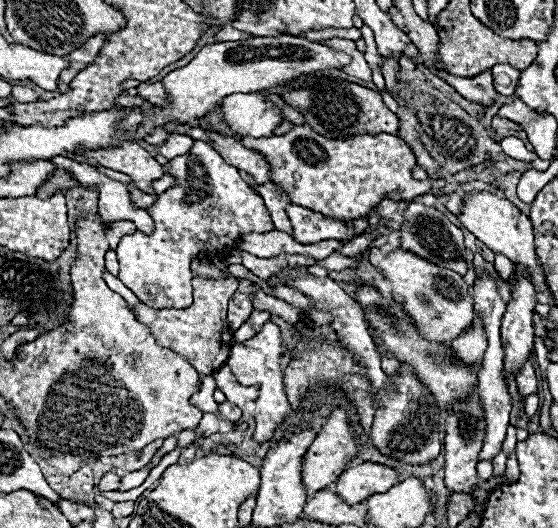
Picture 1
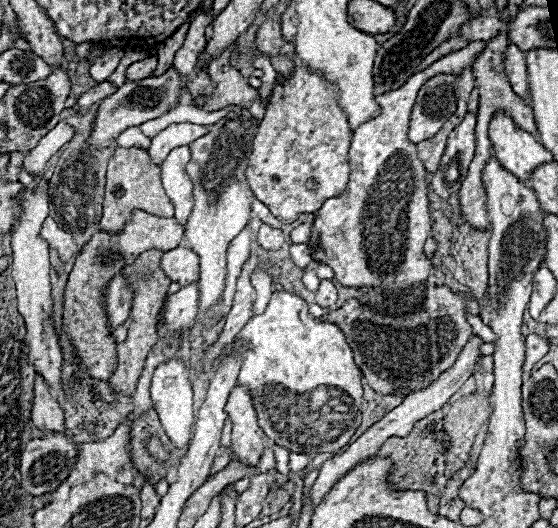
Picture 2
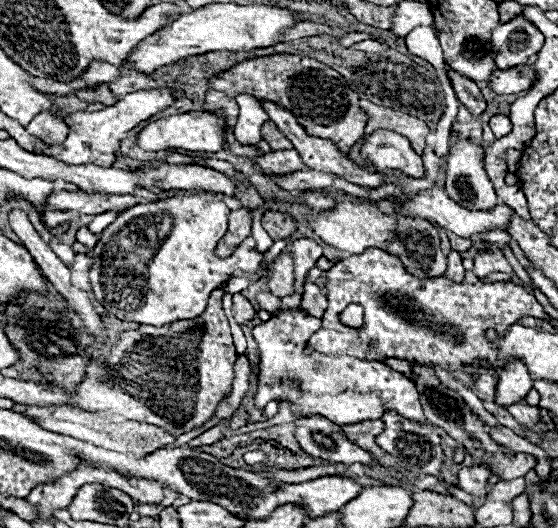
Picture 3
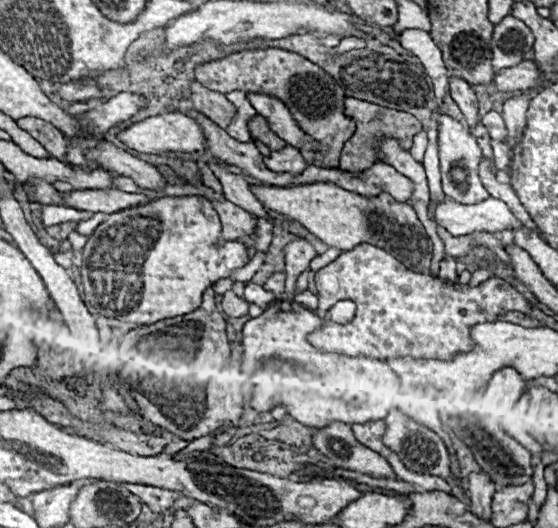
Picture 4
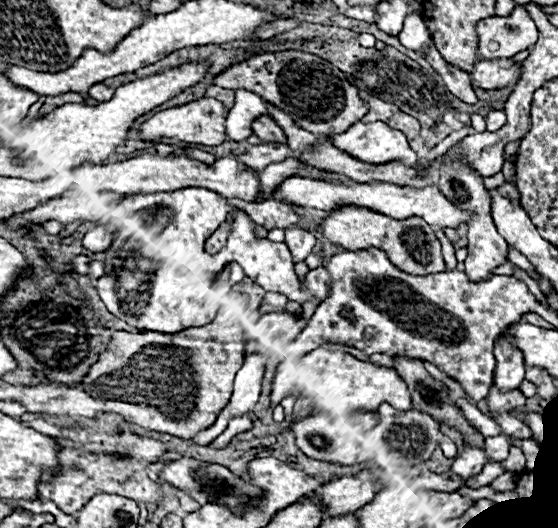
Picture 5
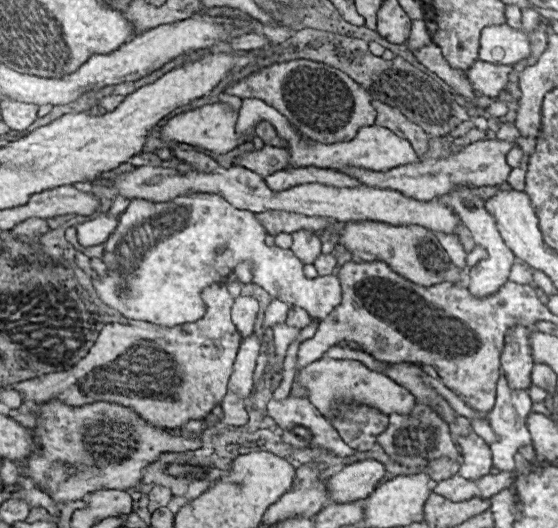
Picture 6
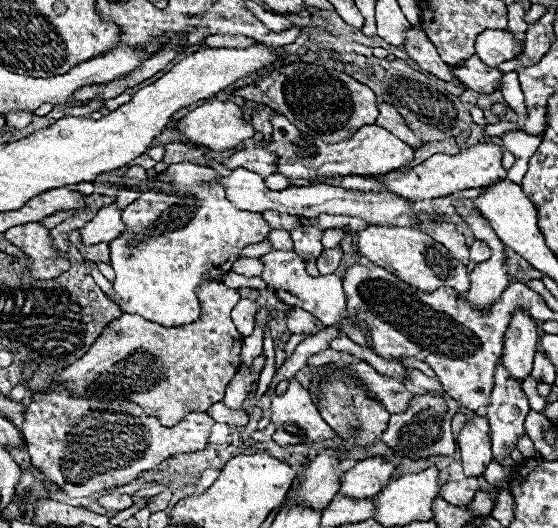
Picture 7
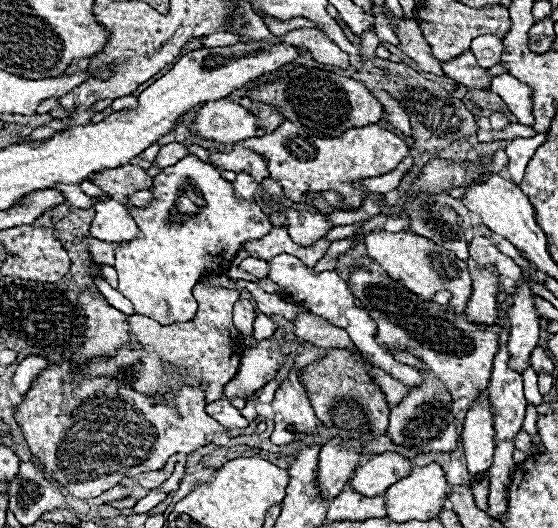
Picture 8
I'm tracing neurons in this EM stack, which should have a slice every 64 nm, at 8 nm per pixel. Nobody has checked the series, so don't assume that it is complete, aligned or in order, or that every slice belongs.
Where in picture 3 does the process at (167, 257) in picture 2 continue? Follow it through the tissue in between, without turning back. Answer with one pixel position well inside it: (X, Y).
(283, 162)

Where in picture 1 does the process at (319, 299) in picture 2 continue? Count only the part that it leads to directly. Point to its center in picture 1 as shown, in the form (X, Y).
(240, 304)

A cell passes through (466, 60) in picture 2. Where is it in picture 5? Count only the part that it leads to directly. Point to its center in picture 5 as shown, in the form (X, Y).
(335, 384)

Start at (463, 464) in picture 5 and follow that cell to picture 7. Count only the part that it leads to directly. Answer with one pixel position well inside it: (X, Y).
(474, 441)

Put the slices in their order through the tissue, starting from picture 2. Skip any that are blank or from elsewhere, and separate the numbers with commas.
2, 4, 3, 5, 6, 7, 8, 1

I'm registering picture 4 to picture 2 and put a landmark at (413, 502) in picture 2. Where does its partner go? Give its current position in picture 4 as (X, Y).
(29, 352)

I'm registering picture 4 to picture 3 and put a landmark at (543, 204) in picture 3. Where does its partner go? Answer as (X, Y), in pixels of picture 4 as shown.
(536, 202)

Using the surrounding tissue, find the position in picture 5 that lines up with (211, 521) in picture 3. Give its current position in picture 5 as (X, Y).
(218, 527)

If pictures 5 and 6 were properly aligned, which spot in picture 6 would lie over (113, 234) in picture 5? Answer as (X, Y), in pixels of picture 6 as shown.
(105, 229)

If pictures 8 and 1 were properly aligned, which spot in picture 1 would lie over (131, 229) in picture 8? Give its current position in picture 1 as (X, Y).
(136, 213)

